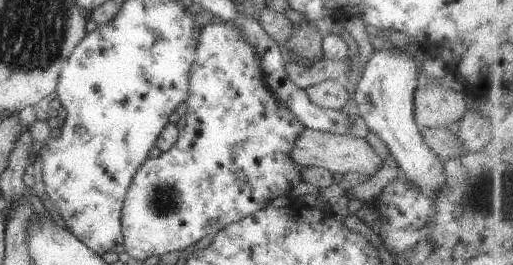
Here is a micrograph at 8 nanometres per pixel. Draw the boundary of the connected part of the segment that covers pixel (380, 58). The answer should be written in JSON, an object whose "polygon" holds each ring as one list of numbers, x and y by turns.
{"polygon":[[400,48,375,51,366,63,352,100,356,102,358,115,363,117,368,129,388,147,402,175,418,188,427,186,436,194,445,185,444,160,427,147,414,118,413,100,421,84,420,68,417,60]]}

